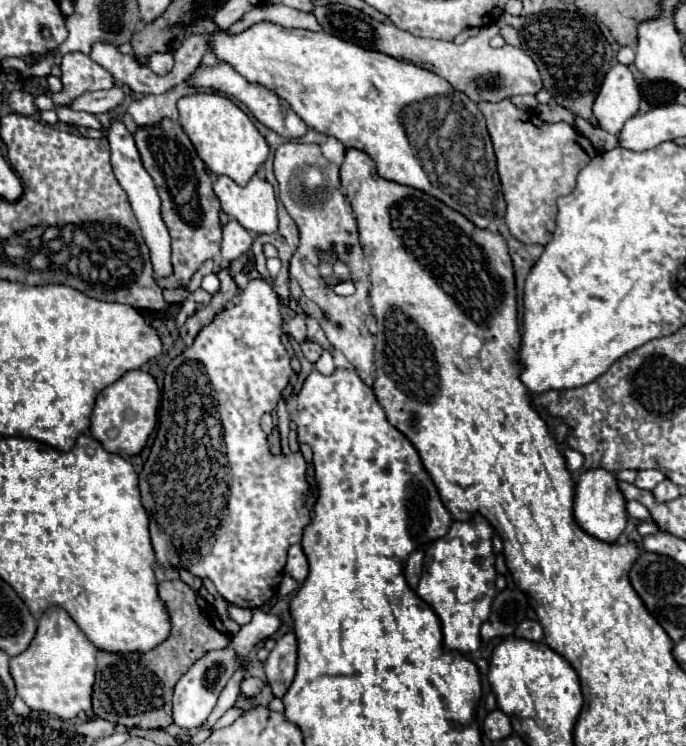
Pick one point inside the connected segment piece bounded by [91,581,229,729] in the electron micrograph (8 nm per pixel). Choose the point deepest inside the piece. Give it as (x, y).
(131, 689)

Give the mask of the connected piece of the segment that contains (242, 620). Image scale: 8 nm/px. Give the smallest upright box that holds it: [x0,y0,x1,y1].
[229,605,253,625]

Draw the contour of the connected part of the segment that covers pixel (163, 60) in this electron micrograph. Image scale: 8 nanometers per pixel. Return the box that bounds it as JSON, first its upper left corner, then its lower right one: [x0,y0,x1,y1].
[147,53,173,75]

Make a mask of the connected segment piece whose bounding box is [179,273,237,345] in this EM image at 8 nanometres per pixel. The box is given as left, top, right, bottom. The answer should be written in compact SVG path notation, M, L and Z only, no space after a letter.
M229 273L229 281L231 281L229 287L223 285L223 289L211 299L211 303L209 303L207 307L203 307L203 309L199 309L199 311L195 311L193 315L187 317L185 325L179 329L181 339L183 339L185 345L191 345L193 339L195 339L195 335L201 331L201 327L205 327L207 323L211 323L211 319L213 319L219 311L223 311L225 303L231 301L231 299L237 295L237 285L235 285L235 279L231 277L231 273Z

